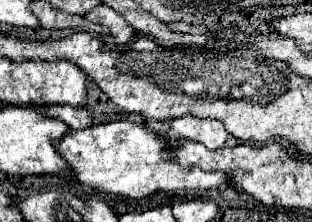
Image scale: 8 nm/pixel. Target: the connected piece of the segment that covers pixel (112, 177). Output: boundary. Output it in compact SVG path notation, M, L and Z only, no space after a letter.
M111 122L91 130L71 130L65 138L55 142L55 148L67 160L75 182L137 200L159 190L207 190L229 182L225 174L219 172L203 172L197 166L177 166L169 160L167 142L135 122Z

